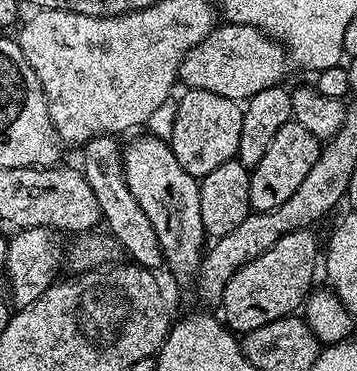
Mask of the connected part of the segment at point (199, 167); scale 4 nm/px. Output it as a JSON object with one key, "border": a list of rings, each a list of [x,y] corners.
{"border":[[[189,89],[184,93],[177,103],[175,129],[169,144],[179,165],[193,178],[200,179],[216,166],[236,156],[243,109],[236,100],[219,97],[206,90]]]}

